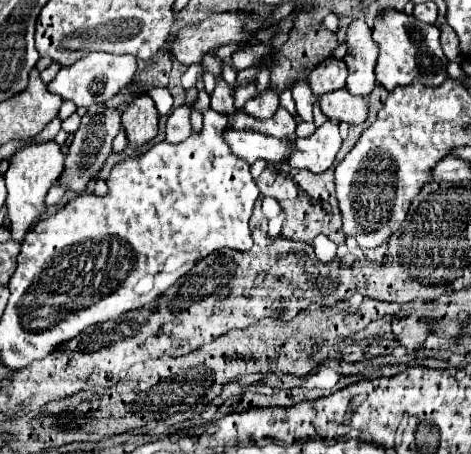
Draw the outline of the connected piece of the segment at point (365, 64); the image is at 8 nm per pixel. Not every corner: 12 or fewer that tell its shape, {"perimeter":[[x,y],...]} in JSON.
{"perimeter":[[363,19],[347,29],[351,95],[369,97],[377,87],[377,45]]}

